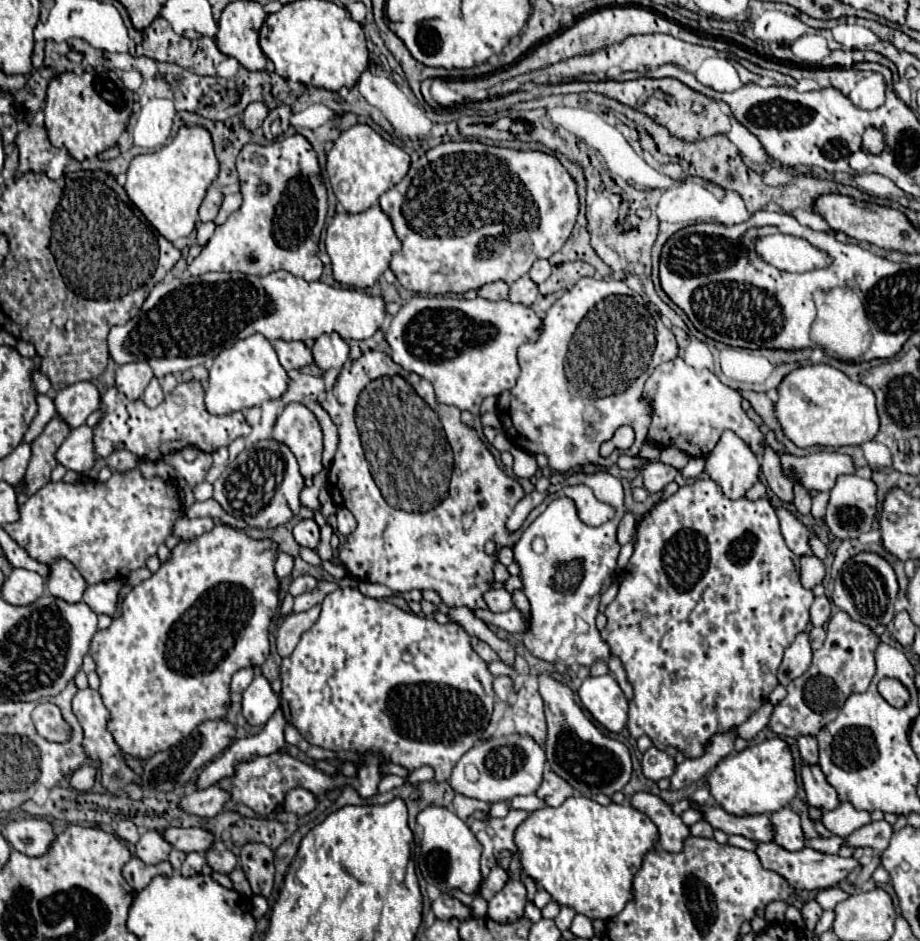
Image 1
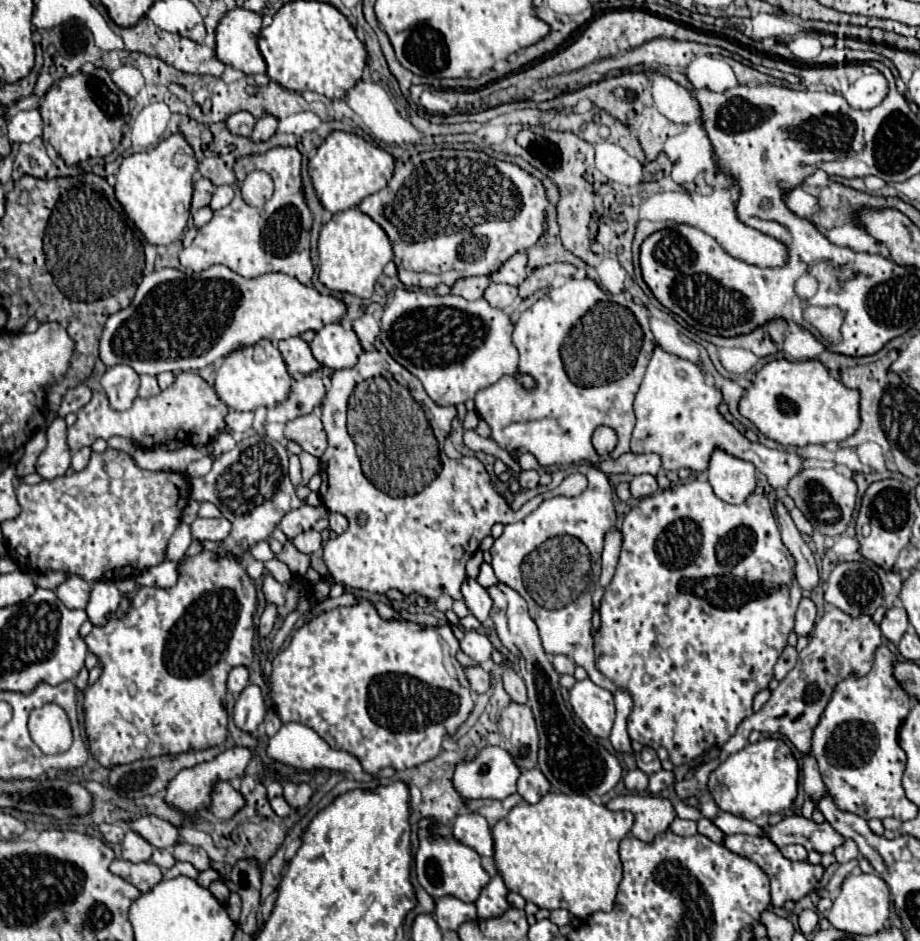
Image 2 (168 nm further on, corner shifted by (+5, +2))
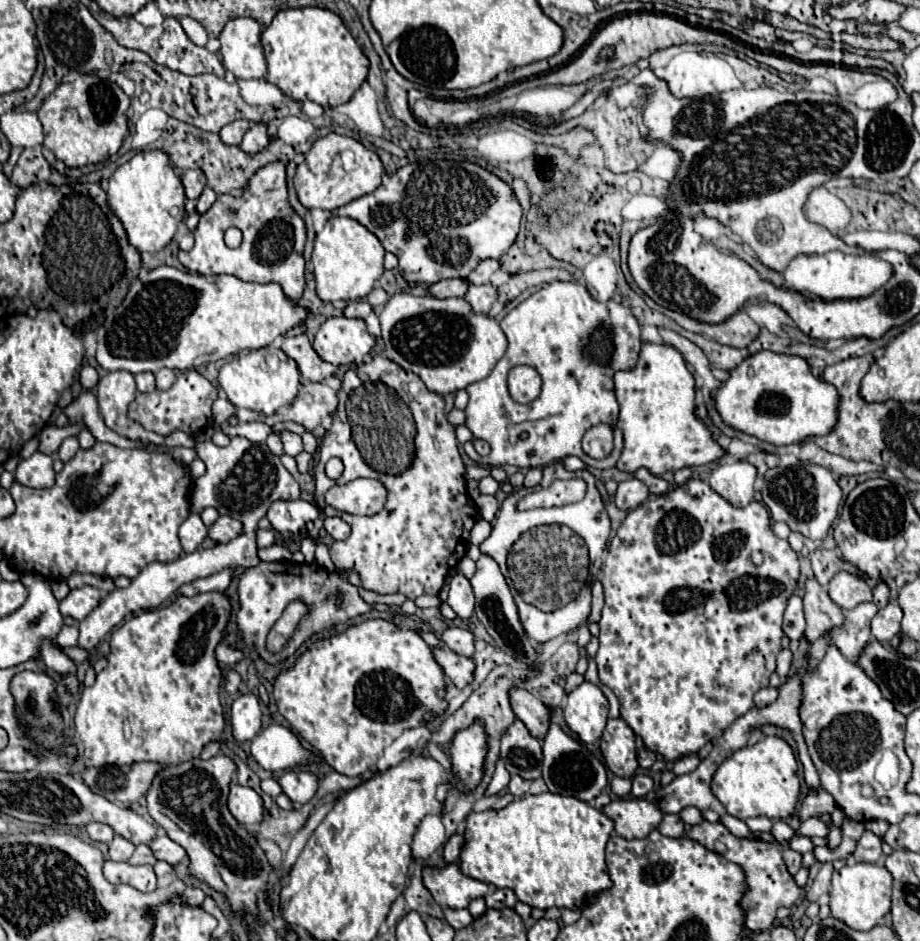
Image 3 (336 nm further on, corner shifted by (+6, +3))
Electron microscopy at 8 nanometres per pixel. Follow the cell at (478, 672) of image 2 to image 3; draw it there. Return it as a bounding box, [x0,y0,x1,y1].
[433,648,475,688]

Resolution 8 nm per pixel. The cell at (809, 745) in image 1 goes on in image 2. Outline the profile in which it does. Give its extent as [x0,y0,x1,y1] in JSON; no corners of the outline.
[802,755,826,803]

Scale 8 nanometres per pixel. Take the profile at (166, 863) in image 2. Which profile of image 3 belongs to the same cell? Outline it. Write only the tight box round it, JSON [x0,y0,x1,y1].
[129,844,157,866]

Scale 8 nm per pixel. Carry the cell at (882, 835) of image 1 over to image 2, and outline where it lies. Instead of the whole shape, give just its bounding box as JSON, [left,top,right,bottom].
[764,815,844,853]

